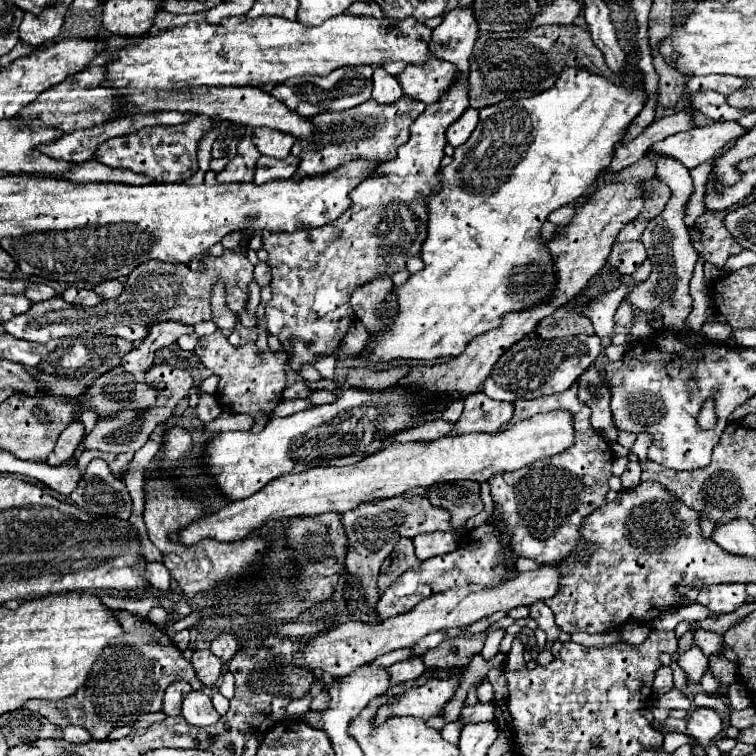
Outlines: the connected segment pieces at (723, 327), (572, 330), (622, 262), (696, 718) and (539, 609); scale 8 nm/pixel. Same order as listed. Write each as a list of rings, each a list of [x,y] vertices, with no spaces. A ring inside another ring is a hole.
[[[709,321],[709,323],[703,323],[701,333],[707,339],[711,339],[711,341],[721,341],[721,343],[725,343],[725,341],[729,341],[733,337],[733,329],[725,321]]]
[[[559,307],[553,315],[545,317],[539,327],[529,335],[537,339],[557,339],[557,337],[567,337],[567,335],[595,335],[591,321],[577,311],[569,311],[567,307]]]
[[[631,241],[631,243],[613,243],[611,255],[607,259],[607,265],[617,269],[621,275],[631,275],[643,261],[647,259],[645,247],[641,241]]]
[[[695,709],[687,719],[687,735],[695,739],[703,749],[709,747],[709,743],[715,739],[715,735],[721,731],[723,723],[717,711],[713,709]]]
[[[543,601],[531,605],[531,619],[533,619],[533,621],[547,633],[547,641],[549,641],[549,643],[553,643],[553,641],[557,639],[557,635],[559,635],[559,627],[555,625],[553,611],[551,611]]]

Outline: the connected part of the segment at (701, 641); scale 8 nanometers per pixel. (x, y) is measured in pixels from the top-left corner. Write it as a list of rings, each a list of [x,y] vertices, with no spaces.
[[[699,629],[693,637],[693,643],[699,645],[699,649],[709,657],[709,655],[723,655],[723,635],[717,635],[713,631],[703,631]]]

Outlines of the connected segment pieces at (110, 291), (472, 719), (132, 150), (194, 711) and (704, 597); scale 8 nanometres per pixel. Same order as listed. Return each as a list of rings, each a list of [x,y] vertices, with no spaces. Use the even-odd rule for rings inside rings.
[[[103,281],[93,291],[101,295],[103,299],[117,299],[123,293],[123,283],[121,281]]]
[[[477,703],[477,705],[469,705],[469,707],[465,705],[461,709],[461,721],[463,721],[463,725],[491,721],[493,719],[493,711],[495,711],[493,703]]]
[[[191,117],[187,123],[177,127],[143,127],[135,133],[107,139],[95,151],[95,159],[107,167],[129,169],[133,173],[143,173],[155,179],[157,183],[183,183],[197,173],[197,143],[201,137],[213,129],[211,117]]]
[[[191,691],[187,699],[183,701],[183,713],[185,721],[195,727],[209,727],[219,721],[219,713],[215,711],[211,697],[203,691]]]
[[[731,583],[731,585],[703,587],[703,591],[697,597],[697,603],[705,605],[711,611],[731,613],[745,603],[745,597],[747,597],[745,585],[743,583]]]

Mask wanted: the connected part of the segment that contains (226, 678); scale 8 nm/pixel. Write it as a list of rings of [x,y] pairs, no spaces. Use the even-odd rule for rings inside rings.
[[[227,671],[223,675],[222,684],[219,688],[219,691],[223,696],[231,700],[234,696],[234,690],[235,690],[235,677],[230,671]]]

